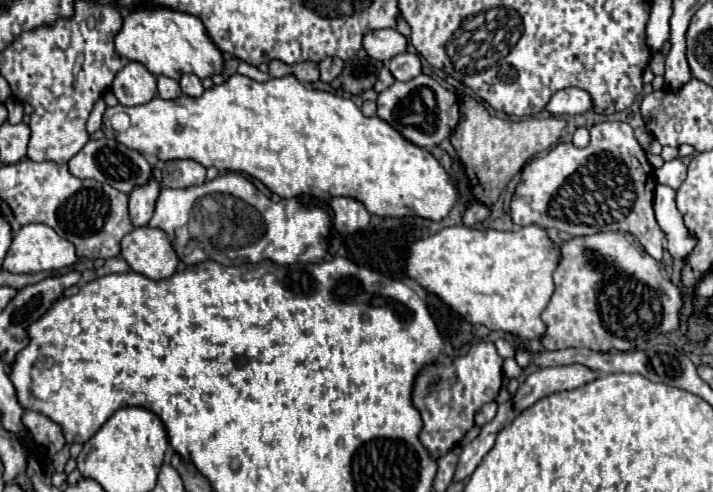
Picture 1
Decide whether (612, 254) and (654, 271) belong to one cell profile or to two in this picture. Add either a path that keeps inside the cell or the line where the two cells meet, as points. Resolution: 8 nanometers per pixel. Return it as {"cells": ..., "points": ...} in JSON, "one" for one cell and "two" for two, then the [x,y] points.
{"cells":"one","points":[[633,263]]}

